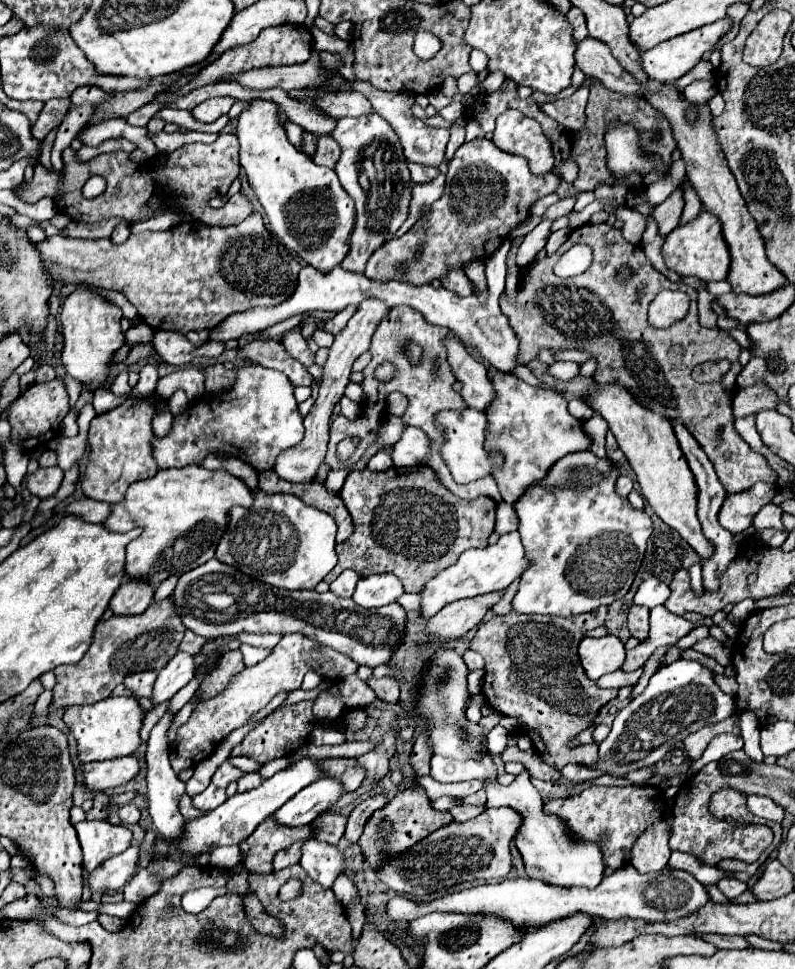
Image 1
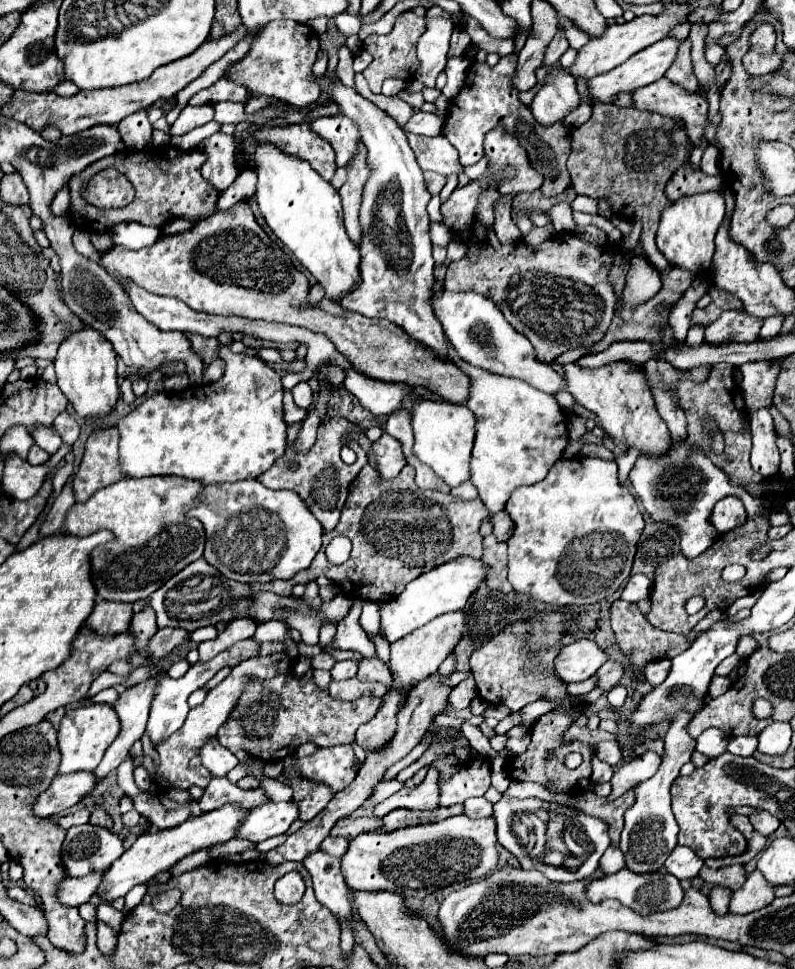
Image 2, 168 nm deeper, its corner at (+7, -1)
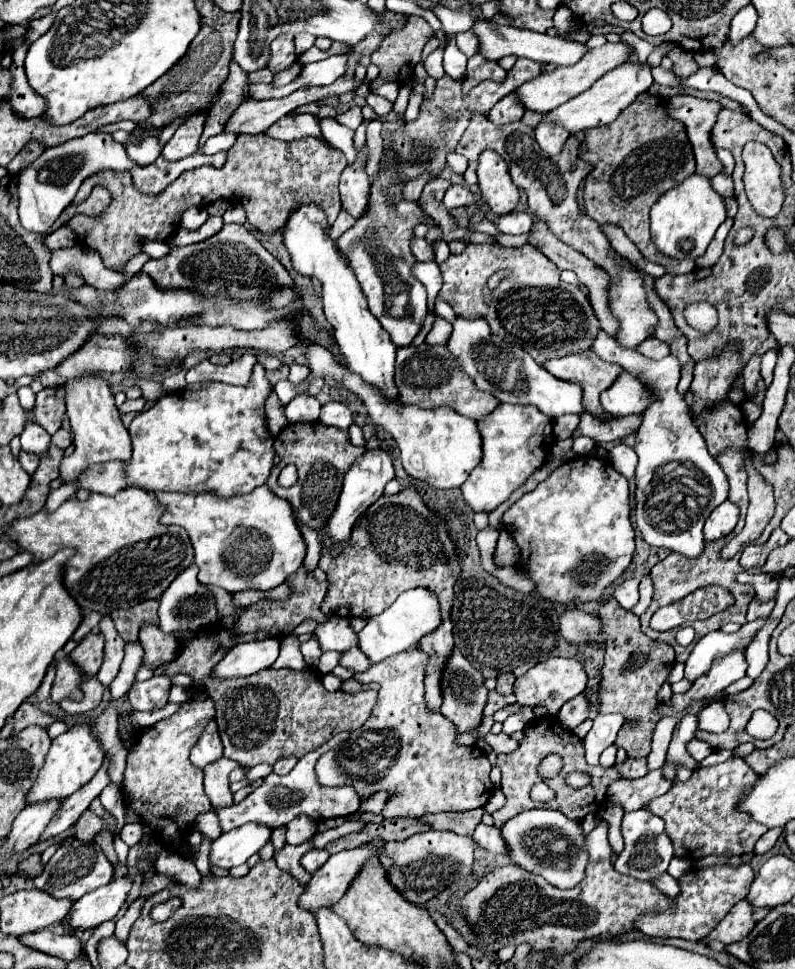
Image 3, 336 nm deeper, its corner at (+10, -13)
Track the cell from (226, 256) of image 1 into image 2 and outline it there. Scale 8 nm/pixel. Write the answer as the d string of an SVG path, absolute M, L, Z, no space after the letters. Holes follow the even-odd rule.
M236 204L226 212L216 212L182 234L160 234L160 238L148 248L124 250L112 246L110 250L100 252L98 264L122 286L124 280L130 280L152 294L180 298L196 312L284 322L320 332L328 336L328 340L350 360L354 370L364 376L428 386L454 404L466 402L468 376L456 364L442 360L442 356L414 340L398 324L348 312L328 298L322 298L320 308L308 308L306 296L310 284L306 276L258 226L248 204Z

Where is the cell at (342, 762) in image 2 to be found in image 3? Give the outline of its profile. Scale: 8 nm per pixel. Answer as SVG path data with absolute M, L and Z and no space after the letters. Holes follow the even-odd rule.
M341 732L341 734L333 736L327 744L319 746L315 752L305 754L287 776L279 776L279 774L271 772L263 780L263 784L257 790L253 790L241 804L233 804L231 808L217 810L223 832L239 828L239 826L243 826L247 822L257 822L257 824L265 824L269 828L279 828L279 826L287 826L293 818L297 818L301 814L305 814L305 816L309 816L309 818L313 818L317 822L327 820L327 818L339 818L339 816L355 814L359 810L361 798L355 796L353 788L323 788L315 780L315 760L323 752L327 752L327 748L333 748L339 742L347 740L347 736L349 736L349 732Z

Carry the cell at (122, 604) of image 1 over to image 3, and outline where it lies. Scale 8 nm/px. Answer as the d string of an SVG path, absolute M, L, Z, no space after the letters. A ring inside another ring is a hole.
M89 634L69 654L69 660L81 670L83 678L91 678L99 672L103 662L103 644L103 634Z

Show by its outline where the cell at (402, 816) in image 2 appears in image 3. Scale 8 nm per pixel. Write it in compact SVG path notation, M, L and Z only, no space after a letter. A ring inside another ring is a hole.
M483 808L465 810L465 812L439 812L431 816L423 816L423 820L431 824L431 828L435 830L451 830L461 836L473 836L477 824L481 822L483 812L485 812Z

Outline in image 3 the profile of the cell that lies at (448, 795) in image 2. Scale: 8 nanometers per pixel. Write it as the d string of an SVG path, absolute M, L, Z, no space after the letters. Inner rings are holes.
M411 648L405 652L399 652L375 666L371 666L363 674L355 674L359 682L377 682L379 694L377 704L371 712L371 718L355 732L349 734L345 742L335 746L333 750L325 752L317 764L315 774L321 786L335 788L335 786L353 786L355 792L361 796L361 800L369 798L375 792L389 792L389 800L383 808L383 818L399 818L399 816L411 816L421 818L425 814L435 812L461 812L461 810L473 810L479 806L485 806L485 802L491 798L495 786L489 780L491 762L487 754L479 746L461 746L457 744L457 728L451 720L447 720L441 712L429 710L423 694L423 676L425 676L425 664L427 654L419 648Z

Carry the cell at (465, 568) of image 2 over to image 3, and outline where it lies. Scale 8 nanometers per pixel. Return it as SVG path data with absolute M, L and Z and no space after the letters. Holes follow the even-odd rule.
M413 588L403 592L383 614L367 620L365 628L357 632L359 648L373 664L377 664L397 652L409 650L411 646L417 644L417 640L421 640L427 632L433 632L439 624L441 624L441 610L437 596L433 592L427 592L425 588Z

